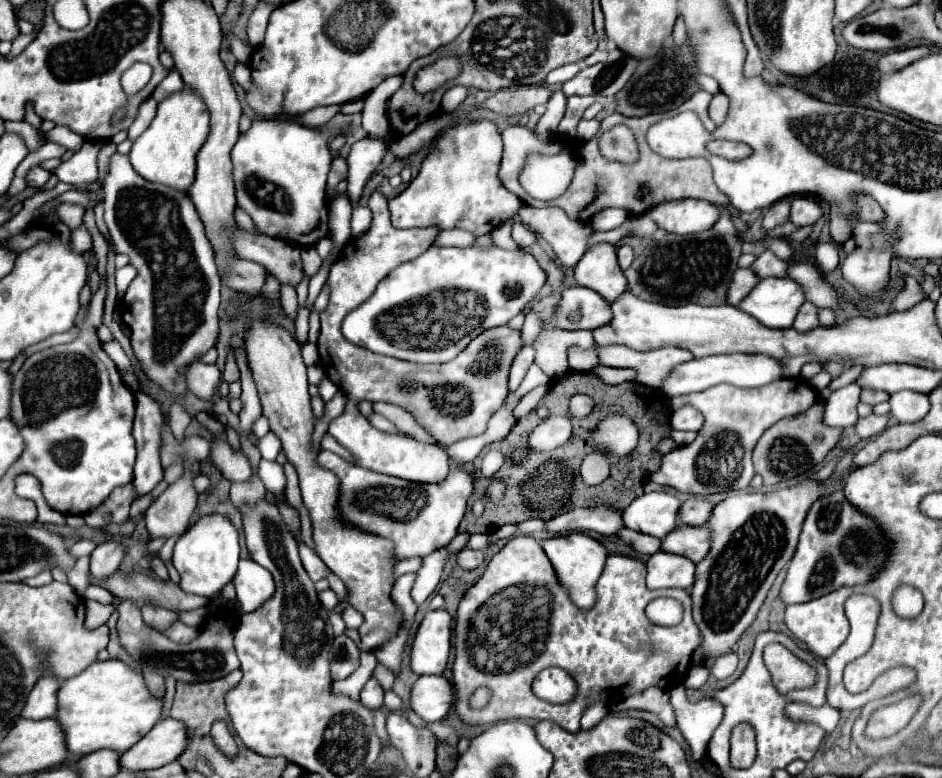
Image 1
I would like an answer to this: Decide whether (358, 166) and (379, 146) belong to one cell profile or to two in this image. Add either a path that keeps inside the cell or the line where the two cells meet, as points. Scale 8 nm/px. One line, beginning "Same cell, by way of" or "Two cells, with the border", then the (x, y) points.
Same cell, by way of (367, 156)

